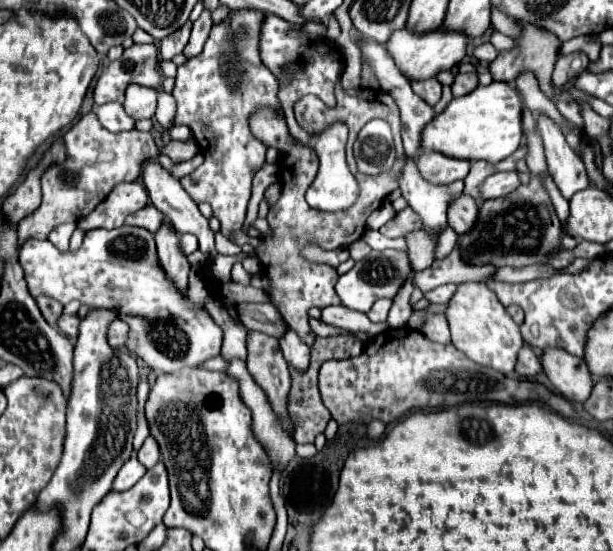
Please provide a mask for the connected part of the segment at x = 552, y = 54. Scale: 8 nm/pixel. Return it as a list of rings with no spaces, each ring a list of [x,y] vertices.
[[[517,21],[517,25],[523,29],[521,31],[521,37],[515,39],[515,47],[509,49],[509,51],[499,51],[497,59],[489,65],[489,71],[493,75],[495,81],[505,81],[505,83],[513,83],[521,73],[525,71],[531,71],[539,85],[541,85],[541,91],[548,98],[555,97],[561,94],[555,94],[555,88],[551,86],[551,73],[553,73],[553,67],[555,67],[555,61],[559,59],[559,47],[561,47],[561,41],[555,33],[547,31],[547,29],[541,29],[537,25],[531,25],[531,23],[521,23]]]

